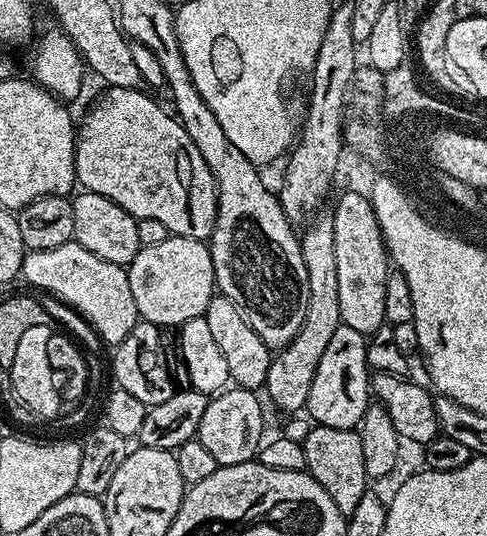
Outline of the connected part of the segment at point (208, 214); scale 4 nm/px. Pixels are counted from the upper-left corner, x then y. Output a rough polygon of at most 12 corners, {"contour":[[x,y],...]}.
{"contour":[[142,89],[79,122],[76,179],[207,242],[216,180]]}

